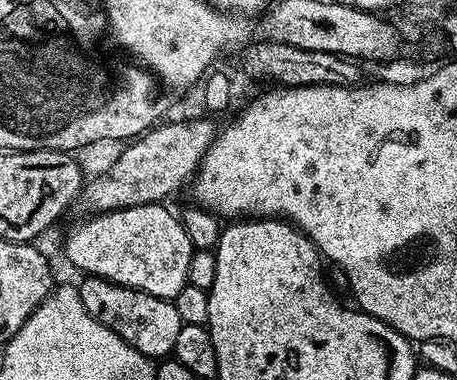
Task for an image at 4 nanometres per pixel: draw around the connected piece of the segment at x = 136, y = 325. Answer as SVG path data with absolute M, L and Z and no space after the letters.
M85 275L82 280L82 283L79 283L81 300L87 313L91 313L91 317L95 317L95 321L99 321L103 325L107 325L107 329L119 333L119 337L123 337L123 341L127 341L127 345L139 349L139 353L150 357L165 357L172 352L182 325L173 302L155 297L151 293L143 293L118 283L112 283L103 277Z

